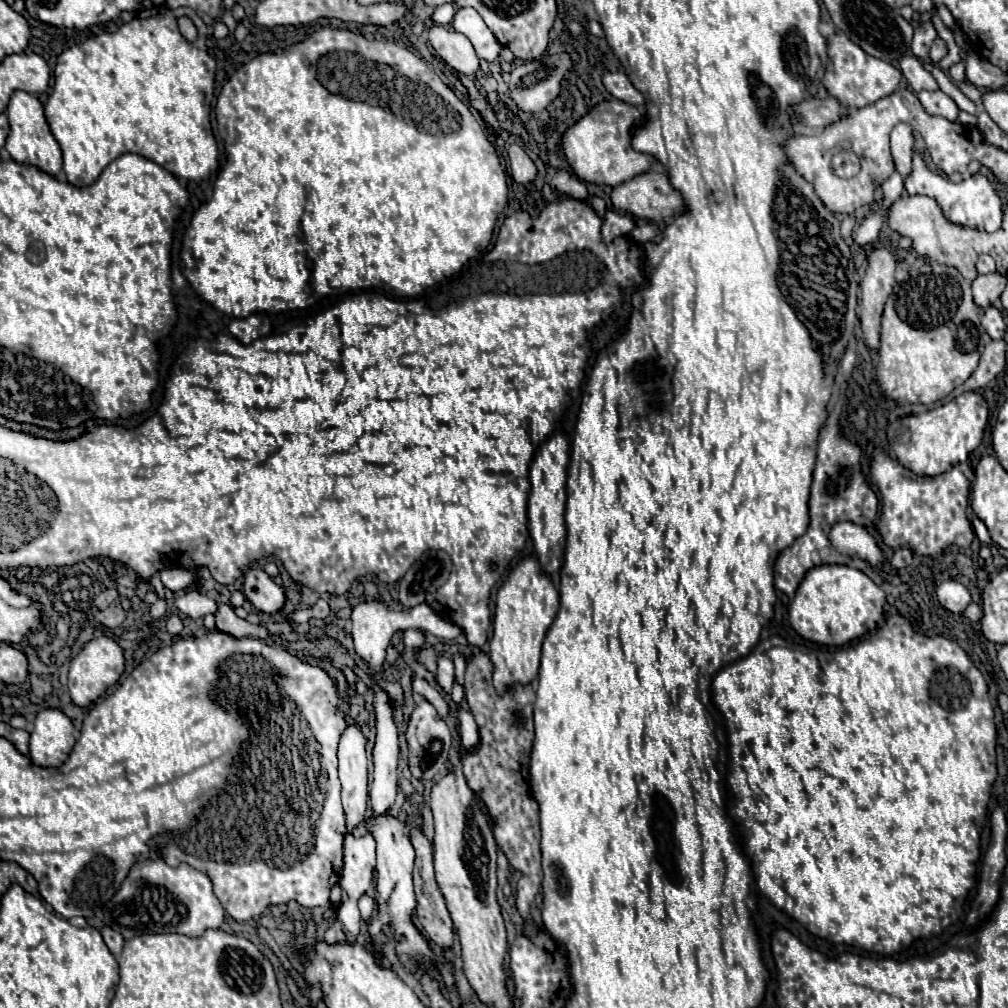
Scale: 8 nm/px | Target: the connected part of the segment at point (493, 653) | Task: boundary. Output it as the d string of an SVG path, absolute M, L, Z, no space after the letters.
M522 558L506 576L496 594L494 634L490 640L490 658L494 662L494 688L504 694L508 684L528 684L536 680L540 666L540 650L546 630L558 612L558 590L552 578L542 572L536 558Z

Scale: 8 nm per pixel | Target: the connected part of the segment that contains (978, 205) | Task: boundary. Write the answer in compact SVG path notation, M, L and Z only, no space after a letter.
M914 154L914 168L912 168L910 176L904 180L904 186L906 186L908 194L926 194L926 196L932 196L940 204L944 216L950 222L954 222L954 224L976 226L978 230L984 230L984 232L996 232L1000 228L1000 224L1002 224L1002 202L1000 202L998 194L994 192L994 188L988 182L986 176L974 174L974 176L964 178L960 184L954 184L946 176L930 172L926 168L922 156Z

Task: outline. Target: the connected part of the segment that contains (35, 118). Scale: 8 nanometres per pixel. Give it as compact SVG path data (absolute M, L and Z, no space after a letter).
M16 90L16 92L12 92L10 102L6 106L6 116L10 122L10 134L6 138L4 148L10 152L10 156L14 160L18 160L20 164L34 164L36 168L42 168L44 172L58 176L62 170L62 150L48 128L40 100L24 90Z

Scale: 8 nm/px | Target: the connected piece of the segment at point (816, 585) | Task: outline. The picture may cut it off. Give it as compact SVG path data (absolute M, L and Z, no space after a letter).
M822 564L806 572L790 604L790 624L806 640L844 646L874 630L884 612L884 592L860 570L846 564Z

